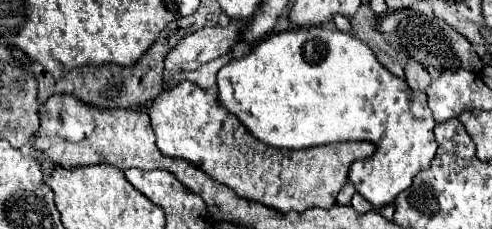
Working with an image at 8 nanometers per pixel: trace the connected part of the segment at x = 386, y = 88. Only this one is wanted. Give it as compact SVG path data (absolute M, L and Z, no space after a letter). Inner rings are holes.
M313 26L273 34L255 44L247 56L223 66L217 74L217 84L219 102L267 146L301 150L345 141L373 142L377 146L375 154L355 162L349 168L349 180L357 192L377 208L391 204L399 192L409 188L413 176L427 168L437 152L433 136L435 122L427 108L425 94L419 92L417 104L417 92L411 90L405 80L391 74L365 42L341 30Z

